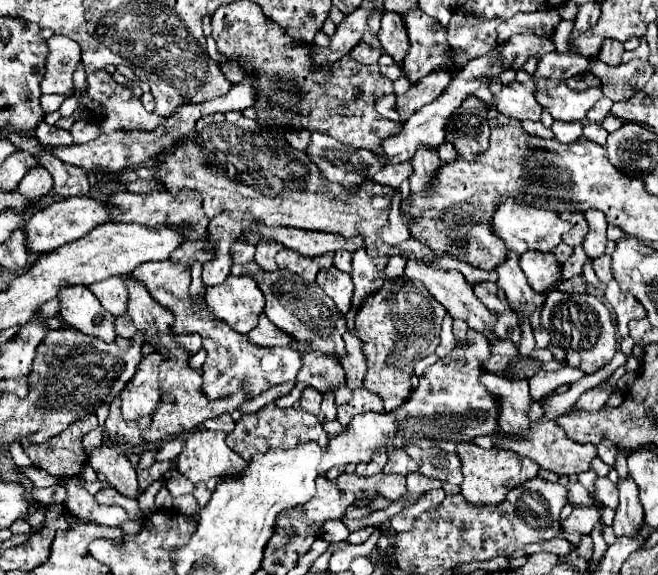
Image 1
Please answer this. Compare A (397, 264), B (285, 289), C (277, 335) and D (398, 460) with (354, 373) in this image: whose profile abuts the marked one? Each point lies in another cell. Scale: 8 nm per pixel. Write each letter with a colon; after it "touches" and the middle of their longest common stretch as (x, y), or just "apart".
A: apart
B: touches (344, 345)
C: apart
D: apart

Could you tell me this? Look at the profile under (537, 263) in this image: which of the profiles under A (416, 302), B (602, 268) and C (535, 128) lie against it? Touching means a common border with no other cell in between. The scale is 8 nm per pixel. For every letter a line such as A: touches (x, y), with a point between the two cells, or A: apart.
A: apart
B: apart
C: apart

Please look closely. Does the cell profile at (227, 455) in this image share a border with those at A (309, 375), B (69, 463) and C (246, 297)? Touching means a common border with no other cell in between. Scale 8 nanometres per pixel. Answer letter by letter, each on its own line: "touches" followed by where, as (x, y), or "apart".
A: apart
B: apart
C: apart

